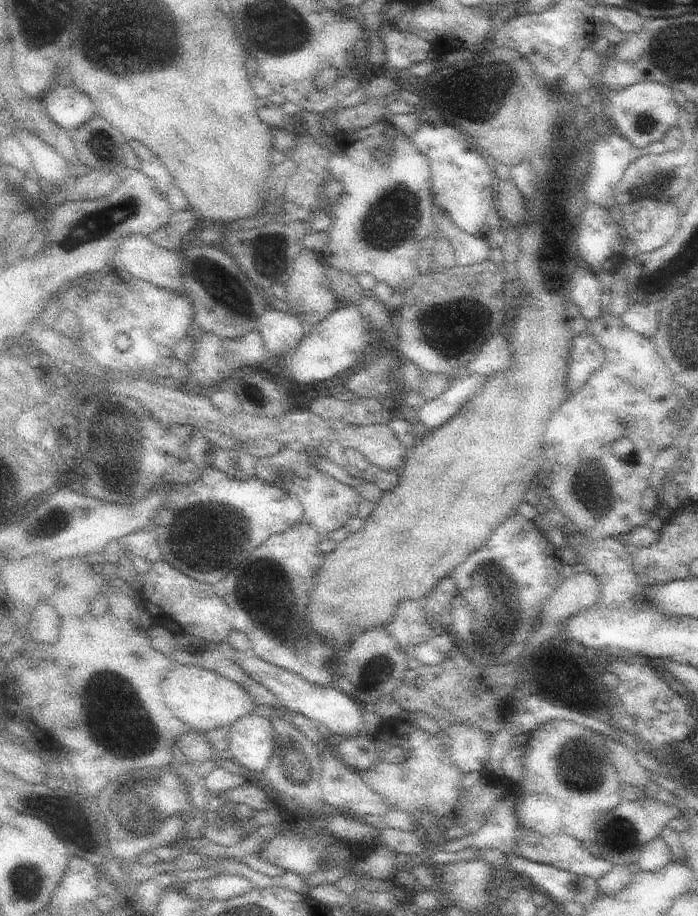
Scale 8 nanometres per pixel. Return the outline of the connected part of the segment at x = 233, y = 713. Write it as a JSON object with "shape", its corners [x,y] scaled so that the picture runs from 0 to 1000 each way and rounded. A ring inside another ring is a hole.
{"shape":[[[245,717],[244,724],[232,750],[236,769],[249,782],[268,788],[275,796],[295,800],[307,795],[330,794],[342,784],[367,778],[370,769],[361,764],[352,751],[335,742],[284,726],[261,727],[249,717]]]}

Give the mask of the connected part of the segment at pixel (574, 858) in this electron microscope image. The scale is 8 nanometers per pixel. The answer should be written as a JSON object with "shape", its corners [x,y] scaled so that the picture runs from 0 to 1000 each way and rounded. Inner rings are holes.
{"shape":[[[742,905],[742,917],[739,924],[745,926],[748,936],[756,939],[791,944],[797,948],[827,954],[828,956],[845,956],[854,961],[860,961],[865,954],[871,954],[877,950],[878,943],[862,936],[850,933],[827,915],[812,910],[791,910],[791,913],[779,913],[766,908],[756,908],[754,905]]]}

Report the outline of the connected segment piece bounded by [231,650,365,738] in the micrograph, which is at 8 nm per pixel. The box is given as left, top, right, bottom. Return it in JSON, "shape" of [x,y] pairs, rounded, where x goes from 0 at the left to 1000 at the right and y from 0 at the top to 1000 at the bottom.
{"shape":[[[344,710],[332,712],[335,723],[347,728],[350,734],[355,735],[358,740],[362,740],[381,749],[393,760],[407,769],[408,773],[415,777],[427,777],[438,784],[456,788],[460,795],[471,801],[484,801],[484,803],[510,805],[513,799],[521,801],[521,786],[519,784],[519,773],[507,762],[496,759],[484,751],[456,751],[453,747],[447,747],[436,742],[430,736],[413,734],[403,727],[395,727],[383,721],[367,716],[362,710],[347,712]]]}

